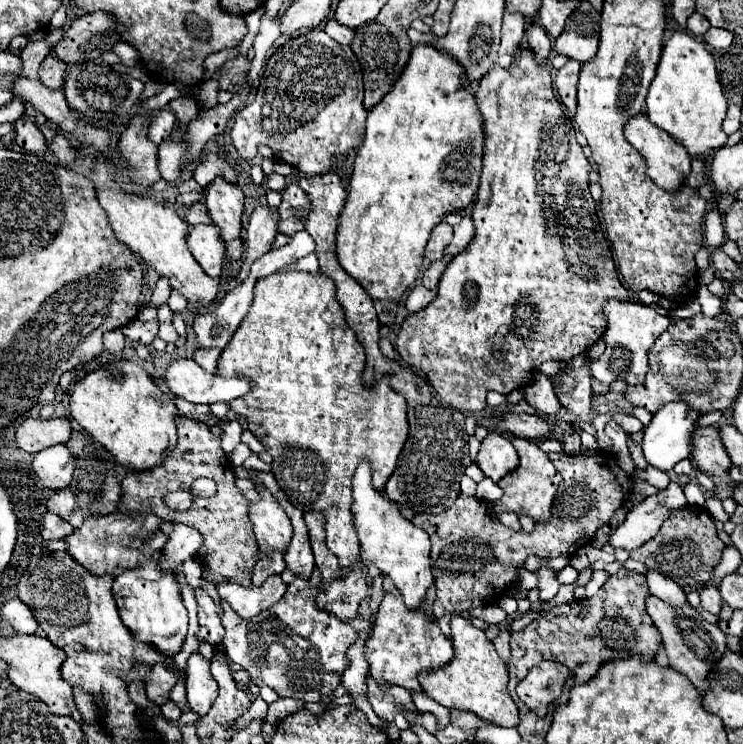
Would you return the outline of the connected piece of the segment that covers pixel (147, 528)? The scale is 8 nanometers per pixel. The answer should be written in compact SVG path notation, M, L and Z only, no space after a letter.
M109 513L101 517L87 517L85 523L67 537L67 551L73 559L77 559L87 571L93 575L111 575L117 577L123 569L145 563L151 555L163 549L167 541L165 533L159 531L161 519L153 515L123 515L123 513Z

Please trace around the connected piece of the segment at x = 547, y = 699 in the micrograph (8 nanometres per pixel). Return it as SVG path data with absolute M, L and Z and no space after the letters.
M543 661L517 685L517 695L536 715L545 717L549 703L559 699L569 675L571 671L565 665Z

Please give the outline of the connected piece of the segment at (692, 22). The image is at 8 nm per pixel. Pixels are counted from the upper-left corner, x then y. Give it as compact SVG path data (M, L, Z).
M693 13L693 15L687 19L687 31L691 31L695 37L701 37L709 27L711 27L709 21L707 21L703 15L699 15L699 13Z

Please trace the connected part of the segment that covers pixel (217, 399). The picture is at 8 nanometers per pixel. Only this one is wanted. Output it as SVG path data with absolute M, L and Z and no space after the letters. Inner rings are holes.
M177 359L167 369L169 389L191 403L221 403L243 397L251 391L245 377L221 377L219 373L207 373L193 359Z

